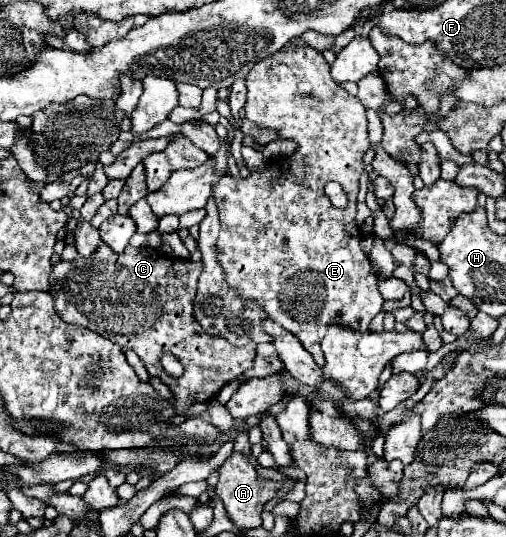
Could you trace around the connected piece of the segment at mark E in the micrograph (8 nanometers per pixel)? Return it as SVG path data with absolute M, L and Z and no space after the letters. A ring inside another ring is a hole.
M289 45L289 47L279 49L277 53L273 53L273 57L265 57L265 61L259 61L249 71L249 75L245 77L245 81L247 81L247 103L245 103L247 119L253 121L259 129L273 129L273 131L277 131L279 133L279 139L295 141L297 143L297 149L289 157L279 160L279 164L276 166L273 166L272 162L271 164L268 163L266 167L261 167L261 169L253 169L249 177L233 177L233 175L223 175L221 177L221 181L215 187L215 201L217 201L217 209L219 209L219 219L221 219L221 233L219 233L217 247L215 247L217 249L217 261L223 267L225 279L231 285L231 289L239 297L245 297L247 301L253 301L253 303L261 305L261 309L265 309L265 313L275 323L279 323L281 327L285 327L287 331L291 331L303 343L303 347L313 355L315 363L319 367L323 367L325 365L325 359L323 359L323 353L321 353L319 343L325 337L329 325L341 325L341 327L351 327L351 329L357 327L357 331L367 331L371 319L383 309L383 303L385 303L383 297L381 297L381 293L379 293L379 289L377 289L377 277L371 273L369 259L367 259L367 255L361 249L361 233L359 233L359 227L355 223L355 197L357 197L357 191L359 191L359 175L365 171L363 155L369 149L365 107L361 105L361 101L357 101L357 97L349 95L345 89L341 89L331 79L331 75L329 75L329 63L325 61L325 57L317 49L305 47L305 45ZM327 181L337 181L345 189L345 193L349 197L349 205L345 209L333 207L331 201L327 199L327 195L323 191L323 185Z

